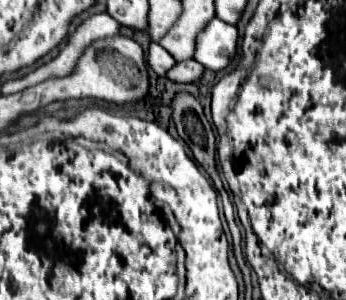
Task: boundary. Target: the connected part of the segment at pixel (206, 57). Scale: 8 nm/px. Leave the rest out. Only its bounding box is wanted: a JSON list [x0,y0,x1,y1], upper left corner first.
[193,18,237,70]

